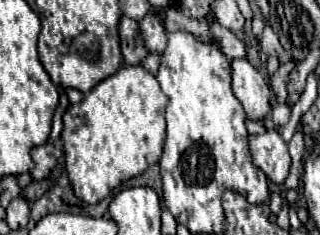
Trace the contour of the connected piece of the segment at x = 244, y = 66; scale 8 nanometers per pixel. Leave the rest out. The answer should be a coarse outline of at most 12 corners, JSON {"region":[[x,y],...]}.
{"region":[[233,60],[233,92],[247,118],[271,112],[271,88],[247,60]]}

